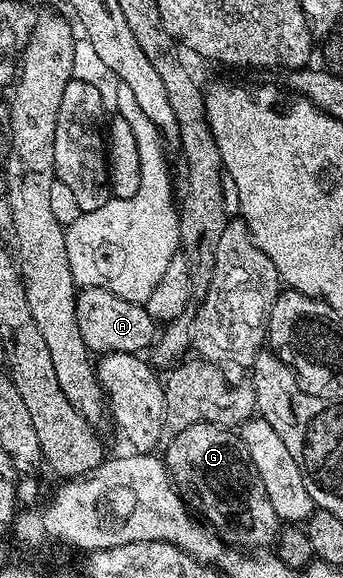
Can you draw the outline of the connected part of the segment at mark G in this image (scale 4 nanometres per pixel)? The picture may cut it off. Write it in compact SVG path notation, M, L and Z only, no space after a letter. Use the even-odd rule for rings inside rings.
M191 424L182 430L174 439L167 441L162 459L168 466L172 483L180 489L185 501L203 519L209 528L219 534L221 540L229 546L241 550L264 550L275 545L280 535L282 521L274 514L274 505L266 494L266 486L262 486L262 478L258 478L258 470L254 470L254 462L250 462L250 454L244 448L244 441L231 427L218 424Z

